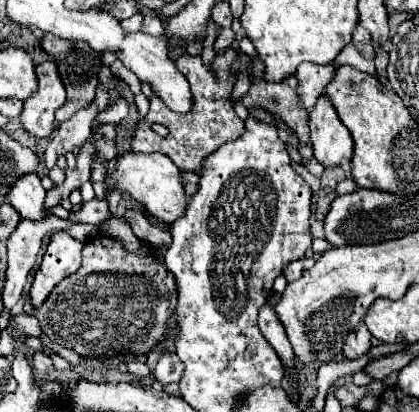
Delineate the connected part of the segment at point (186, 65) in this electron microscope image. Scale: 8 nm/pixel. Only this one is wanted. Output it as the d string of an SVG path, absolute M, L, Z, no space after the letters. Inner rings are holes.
M229 48L223 54L215 54L211 68L207 68L203 64L201 56L191 56L189 52L183 52L175 60L175 64L177 64L177 70L191 84L193 108L185 114L177 114L177 112L165 108L165 104L161 104L161 98L153 92L149 114L137 124L135 134L131 138L131 150L143 152L143 154L161 152L161 154L167 154L179 166L179 170L201 172L201 164L205 162L205 156L209 156L221 144L237 140L241 136L241 132L245 132L245 122L235 114L233 102L231 102L231 92L237 82L237 76L231 70L235 60L237 60L237 52L233 48ZM153 124L163 124L169 130L169 134L159 136L151 128Z

